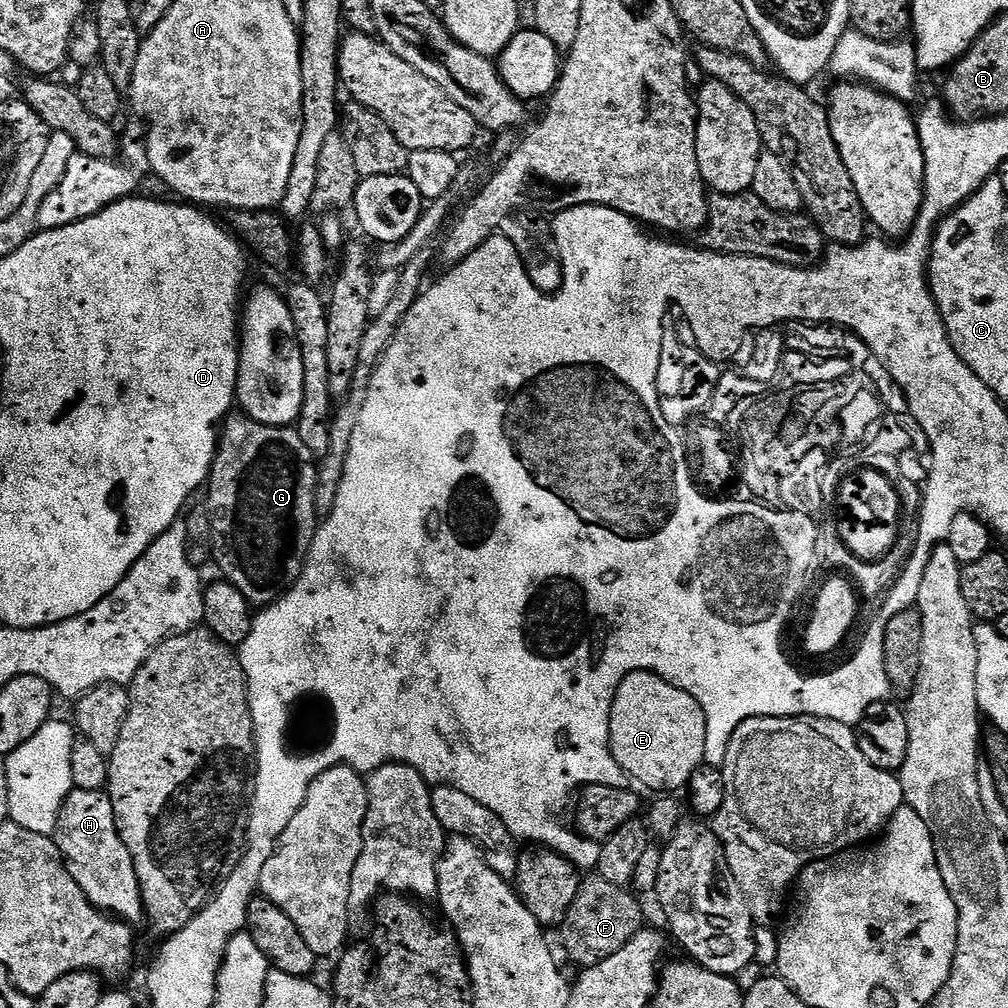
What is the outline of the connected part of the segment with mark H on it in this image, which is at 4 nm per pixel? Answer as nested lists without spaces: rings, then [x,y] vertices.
[[[73,788],[66,802],[62,802],[54,839],[70,878],[78,882],[82,894],[86,894],[95,908],[132,926],[145,919],[138,874],[134,870],[130,850],[126,850],[126,842],[122,842],[118,834],[114,806],[107,791]]]

